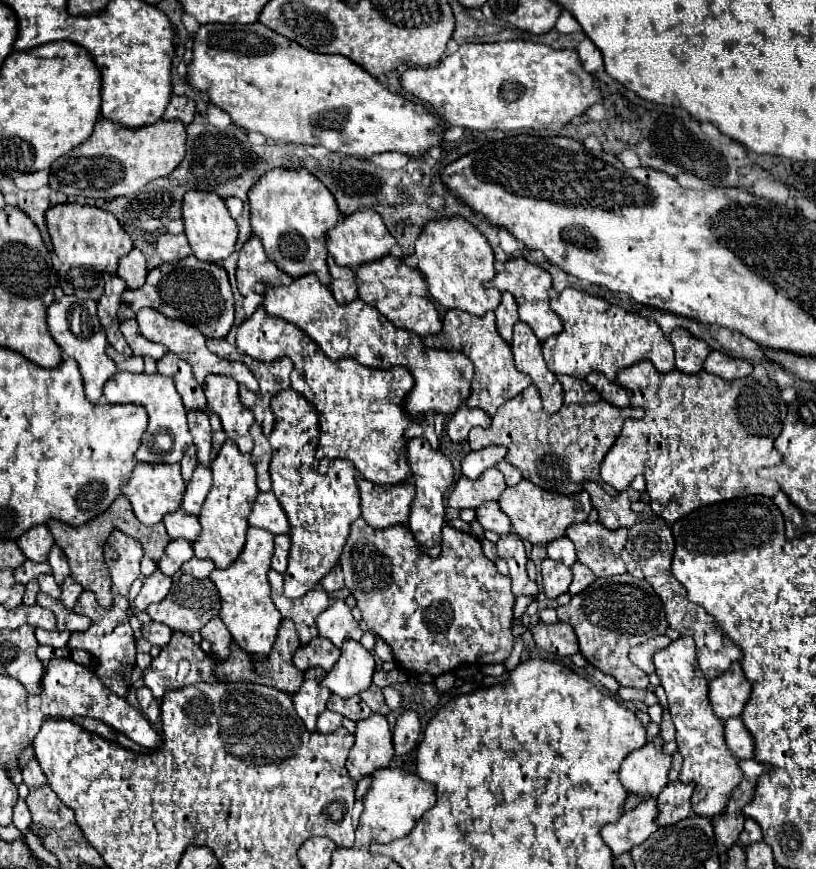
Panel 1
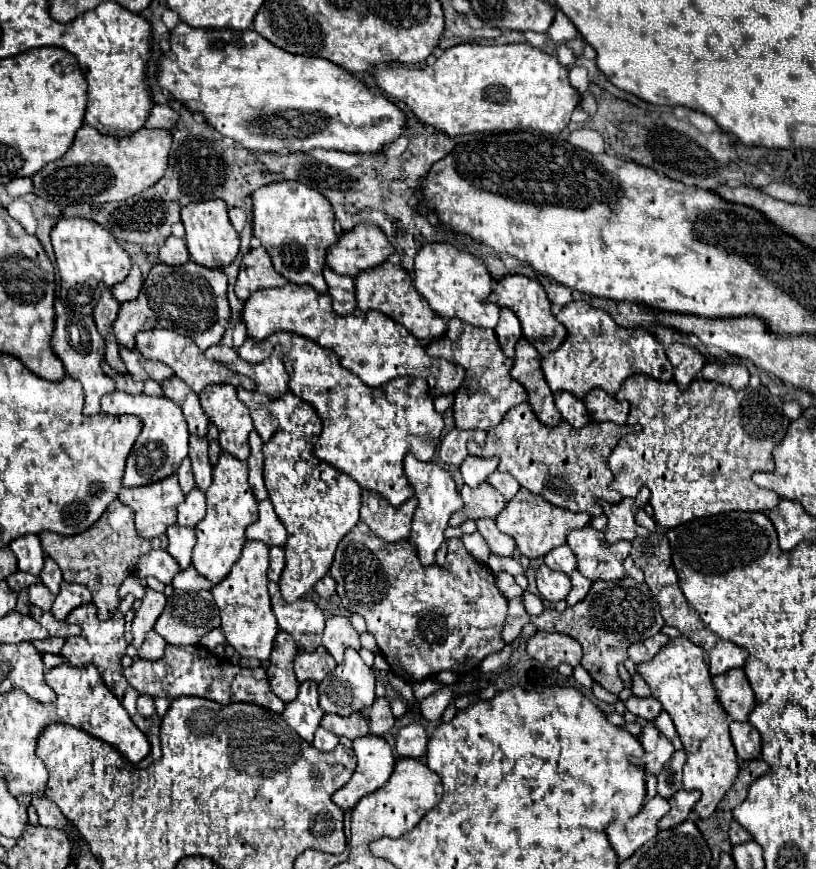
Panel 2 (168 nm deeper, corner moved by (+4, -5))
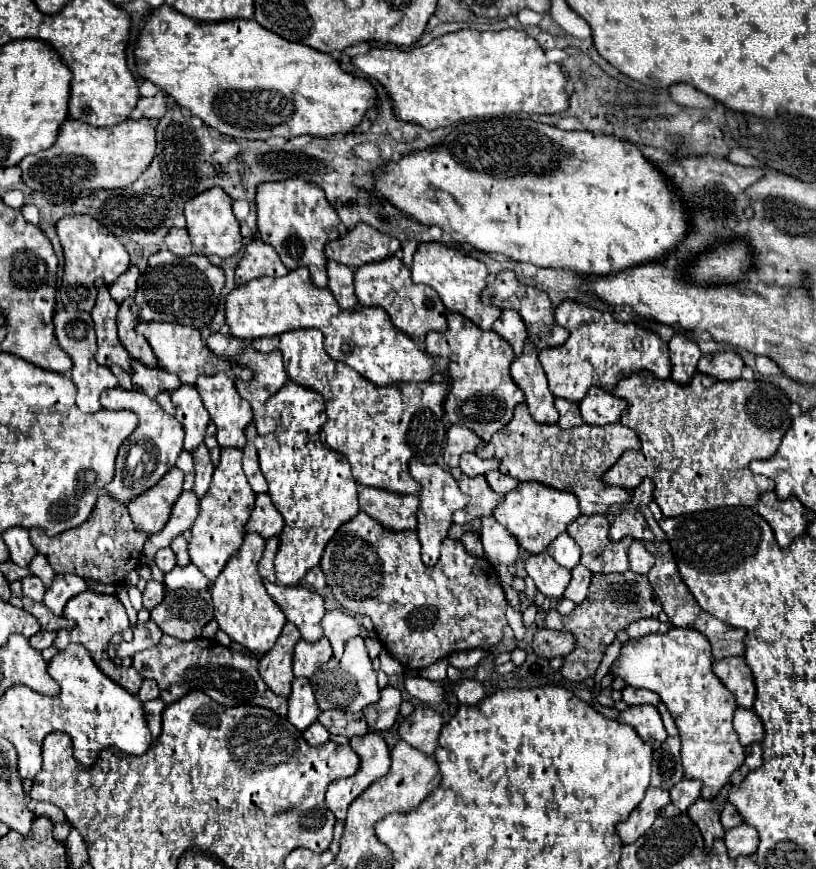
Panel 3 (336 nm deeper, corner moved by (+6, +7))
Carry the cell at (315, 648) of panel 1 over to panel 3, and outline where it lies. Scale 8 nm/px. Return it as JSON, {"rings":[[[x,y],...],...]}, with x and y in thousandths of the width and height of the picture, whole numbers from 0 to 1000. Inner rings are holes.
{"rings":[[[400,734],[390,739],[368,736],[360,746],[360,778],[382,780],[382,776],[407,757],[407,746]]]}

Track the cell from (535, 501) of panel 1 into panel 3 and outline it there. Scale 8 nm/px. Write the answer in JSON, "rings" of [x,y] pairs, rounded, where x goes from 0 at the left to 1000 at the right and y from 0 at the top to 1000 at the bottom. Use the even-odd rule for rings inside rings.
{"rings":[[[662,555],[635,557],[627,566],[618,571],[618,578],[605,587],[608,601],[615,603],[620,610],[625,610],[632,617],[635,626],[650,638],[667,635],[674,628],[674,624],[689,612],[694,612],[696,603],[701,603],[708,594],[711,594],[711,585],[701,566],[686,566]]]}

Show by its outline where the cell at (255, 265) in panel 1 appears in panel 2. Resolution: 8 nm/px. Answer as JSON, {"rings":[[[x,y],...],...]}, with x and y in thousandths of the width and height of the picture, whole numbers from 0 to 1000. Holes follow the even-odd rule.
{"rings":[[[321,283],[309,285],[297,295],[289,322],[289,341],[294,345],[304,345],[304,341],[314,334],[346,331],[348,327],[353,327],[353,322],[336,311],[328,290]]]}

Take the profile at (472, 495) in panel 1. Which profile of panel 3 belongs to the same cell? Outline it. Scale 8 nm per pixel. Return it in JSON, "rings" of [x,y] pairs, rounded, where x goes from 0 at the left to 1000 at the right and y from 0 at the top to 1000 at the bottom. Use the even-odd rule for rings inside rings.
{"rings":[[[566,545],[564,550],[564,564],[569,568],[576,571],[576,578],[569,587],[559,589],[556,594],[556,601],[559,603],[574,603],[583,596],[596,596],[596,594],[603,594],[605,585],[615,578],[615,571],[603,566],[603,562],[598,562],[598,555],[593,548],[581,548],[581,550],[574,550]]]}

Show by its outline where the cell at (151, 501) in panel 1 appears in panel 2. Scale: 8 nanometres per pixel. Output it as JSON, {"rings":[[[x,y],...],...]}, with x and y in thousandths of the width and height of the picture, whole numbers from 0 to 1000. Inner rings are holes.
{"rings":[[[211,545],[179,559],[150,562],[145,573],[164,587],[169,617],[191,619],[216,601],[216,582],[225,575],[225,568],[218,559],[218,548]]]}

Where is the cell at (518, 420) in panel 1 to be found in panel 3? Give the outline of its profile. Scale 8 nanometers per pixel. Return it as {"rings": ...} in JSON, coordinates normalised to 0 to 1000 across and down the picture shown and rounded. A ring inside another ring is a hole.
{"rings":[[[635,465],[627,486],[603,502],[596,518],[613,527],[613,543],[637,555],[657,552],[674,562],[701,566],[711,578],[713,591],[743,591],[748,582],[765,580],[770,575],[770,566],[765,562],[740,557],[738,548],[767,518],[784,518],[784,506],[779,497],[760,486],[745,488],[745,493],[713,488],[708,493],[699,493],[696,497],[686,497],[681,488],[657,488],[647,474],[647,467]]]}

